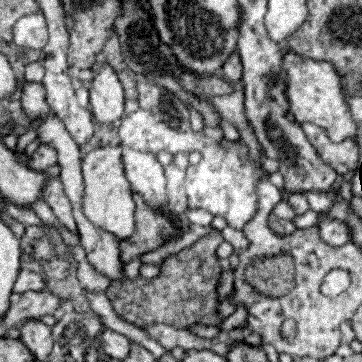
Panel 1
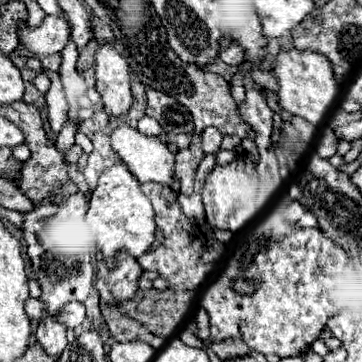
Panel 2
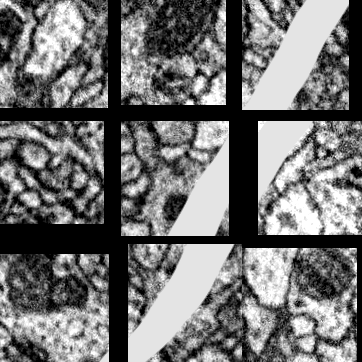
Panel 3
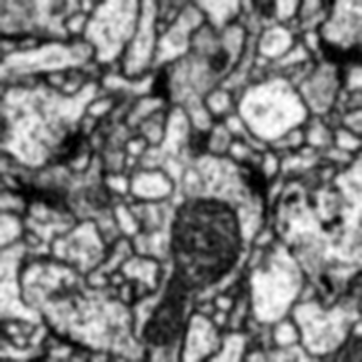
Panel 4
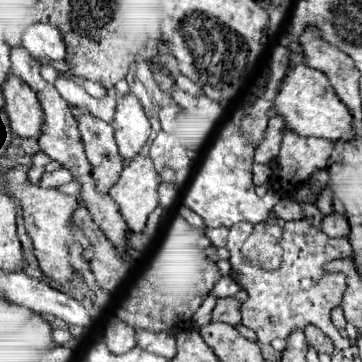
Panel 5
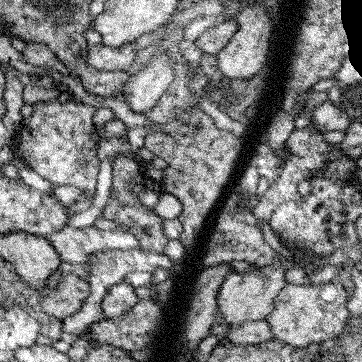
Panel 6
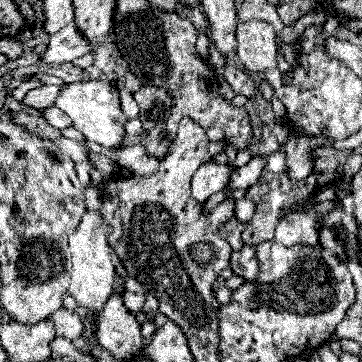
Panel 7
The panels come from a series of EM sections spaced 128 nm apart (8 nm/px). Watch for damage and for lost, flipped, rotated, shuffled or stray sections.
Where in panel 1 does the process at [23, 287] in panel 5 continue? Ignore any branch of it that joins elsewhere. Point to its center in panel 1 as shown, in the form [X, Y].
[32, 282]

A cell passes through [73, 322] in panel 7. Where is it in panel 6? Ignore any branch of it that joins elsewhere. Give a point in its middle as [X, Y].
[249, 334]

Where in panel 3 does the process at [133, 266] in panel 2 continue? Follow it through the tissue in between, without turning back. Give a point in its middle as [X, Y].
[261, 323]

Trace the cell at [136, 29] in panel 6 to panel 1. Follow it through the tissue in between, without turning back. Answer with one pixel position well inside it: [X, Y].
[314, 94]

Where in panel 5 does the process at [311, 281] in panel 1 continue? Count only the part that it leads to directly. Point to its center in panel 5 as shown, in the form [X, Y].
[281, 300]

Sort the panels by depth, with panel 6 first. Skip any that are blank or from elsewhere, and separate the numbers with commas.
6, 4, 7, 3, 2, 1, 5

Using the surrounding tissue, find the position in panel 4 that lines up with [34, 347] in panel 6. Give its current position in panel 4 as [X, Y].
[20, 343]

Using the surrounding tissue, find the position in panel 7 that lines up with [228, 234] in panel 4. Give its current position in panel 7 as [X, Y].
[130, 237]

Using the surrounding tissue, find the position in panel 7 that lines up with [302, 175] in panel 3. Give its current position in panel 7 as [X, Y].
[84, 161]

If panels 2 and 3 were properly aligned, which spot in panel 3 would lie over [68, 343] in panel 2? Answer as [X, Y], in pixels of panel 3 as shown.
[312, 346]

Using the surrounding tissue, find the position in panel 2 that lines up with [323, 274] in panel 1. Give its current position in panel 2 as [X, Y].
[305, 263]

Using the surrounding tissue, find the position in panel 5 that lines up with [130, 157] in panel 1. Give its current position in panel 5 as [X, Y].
[150, 177]

